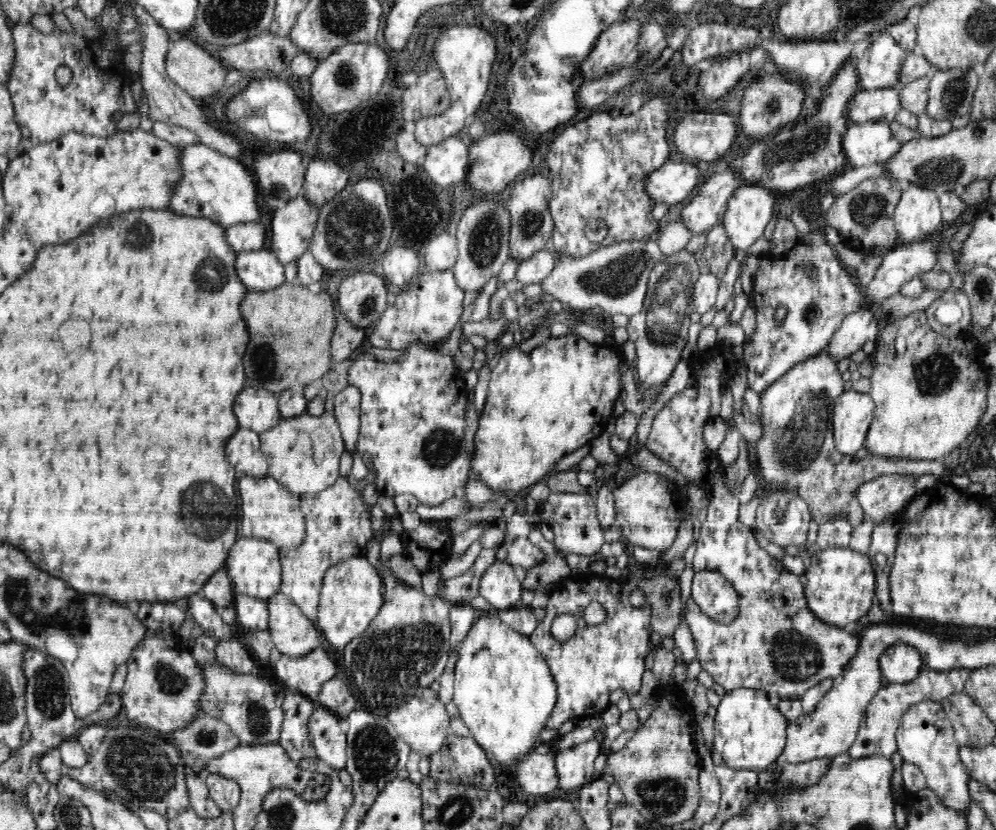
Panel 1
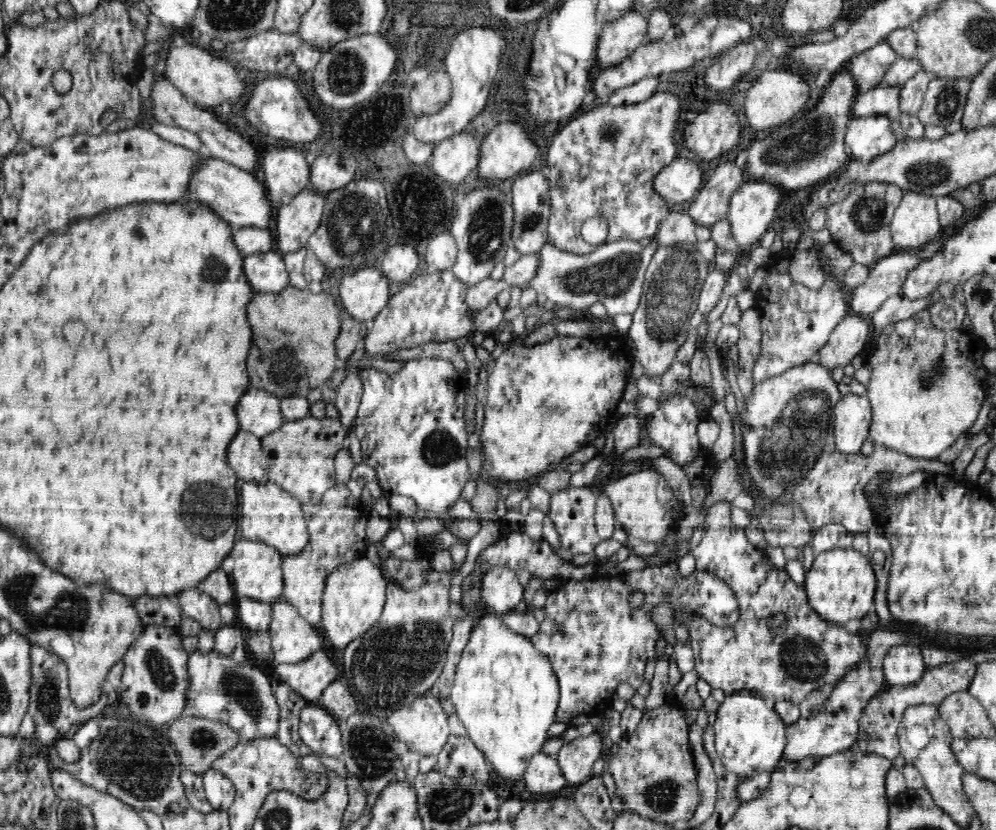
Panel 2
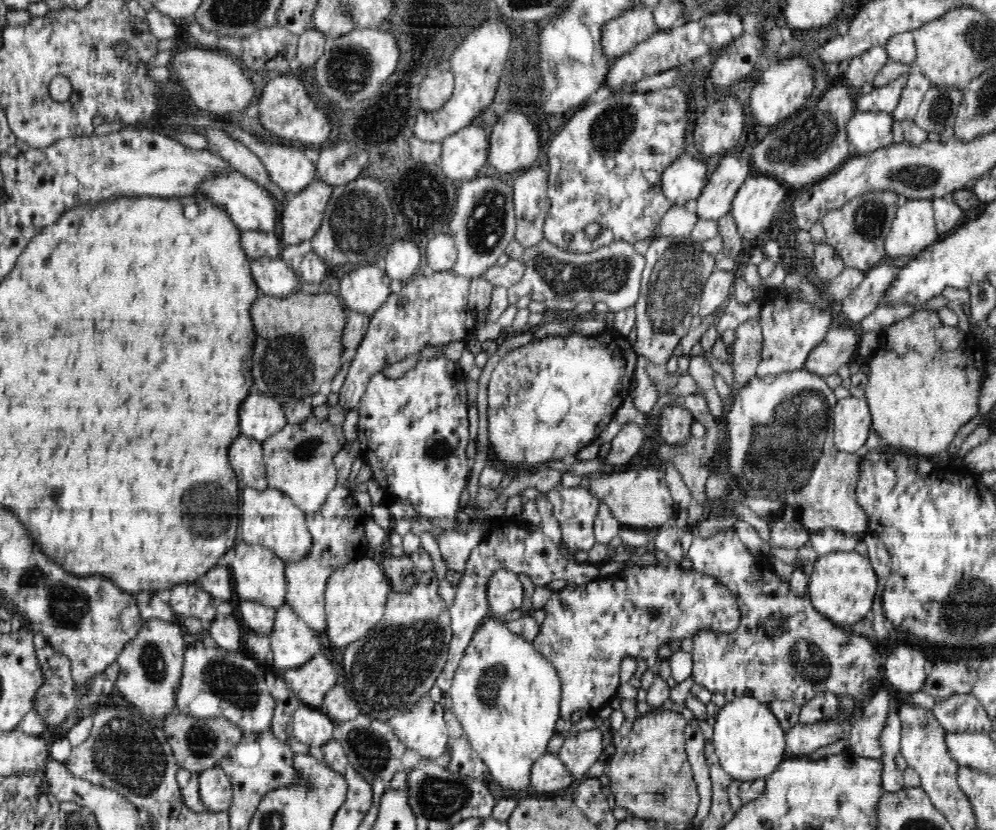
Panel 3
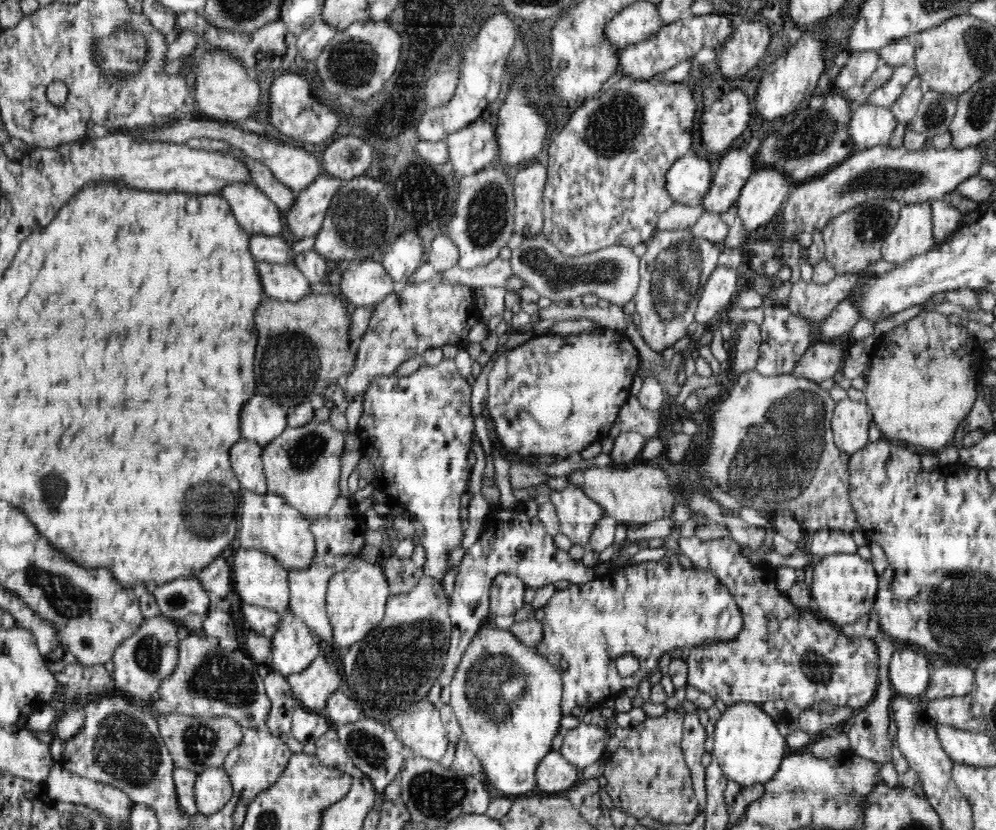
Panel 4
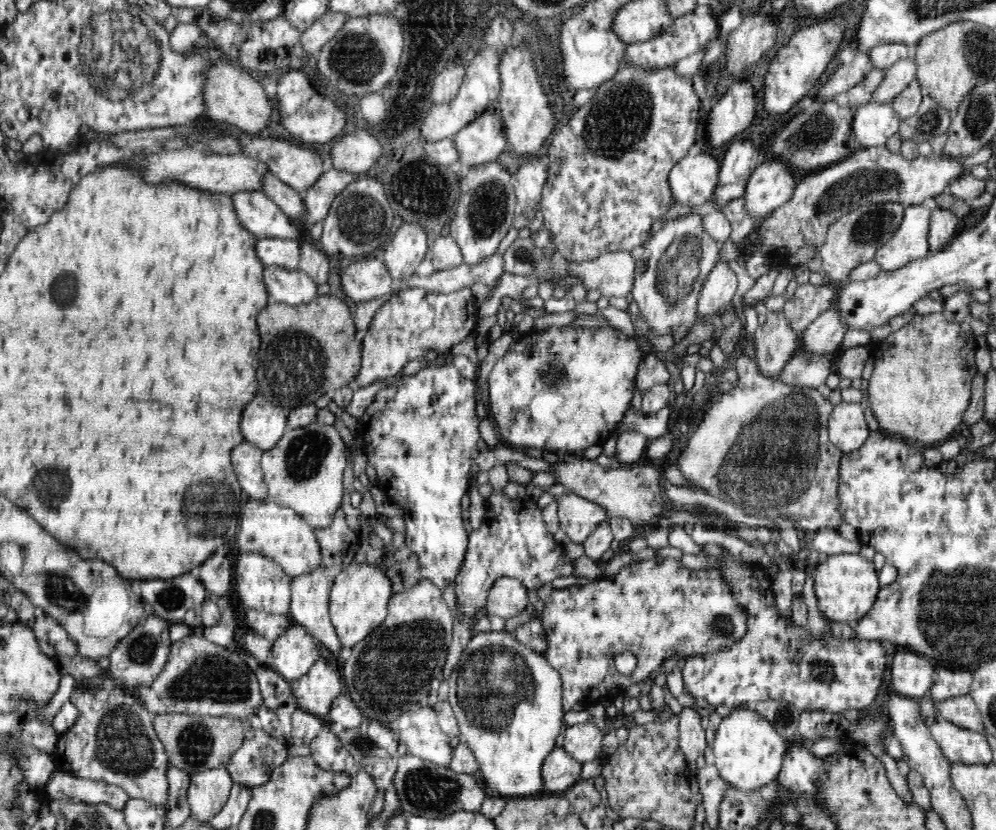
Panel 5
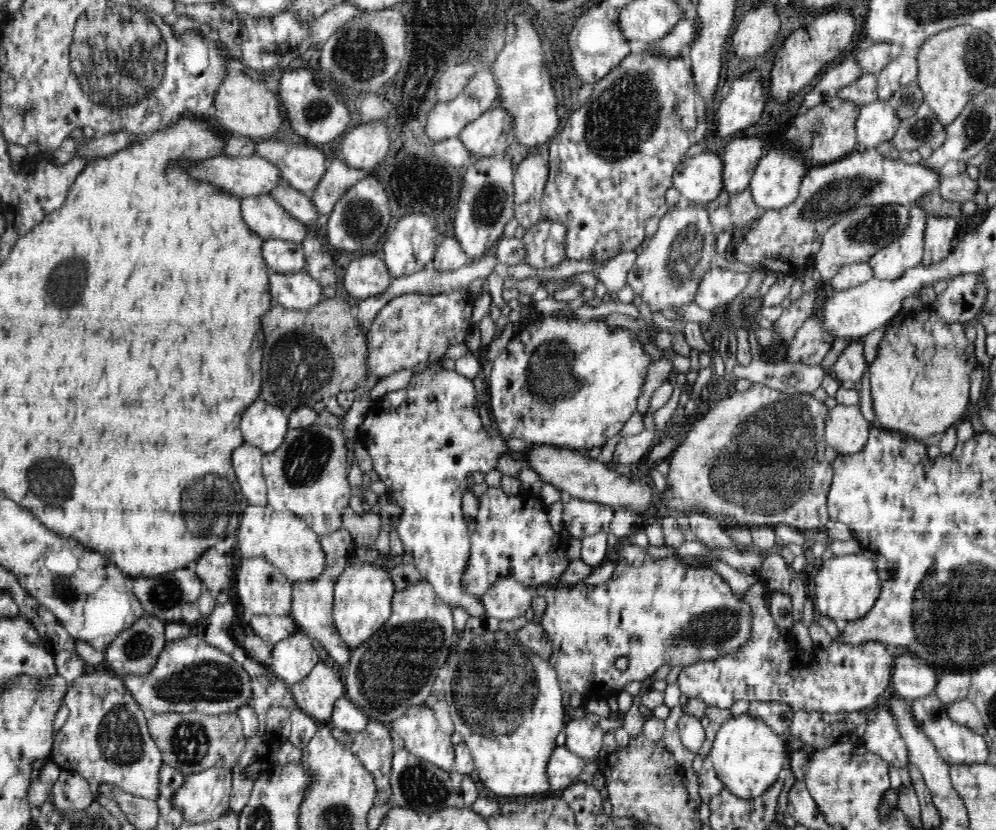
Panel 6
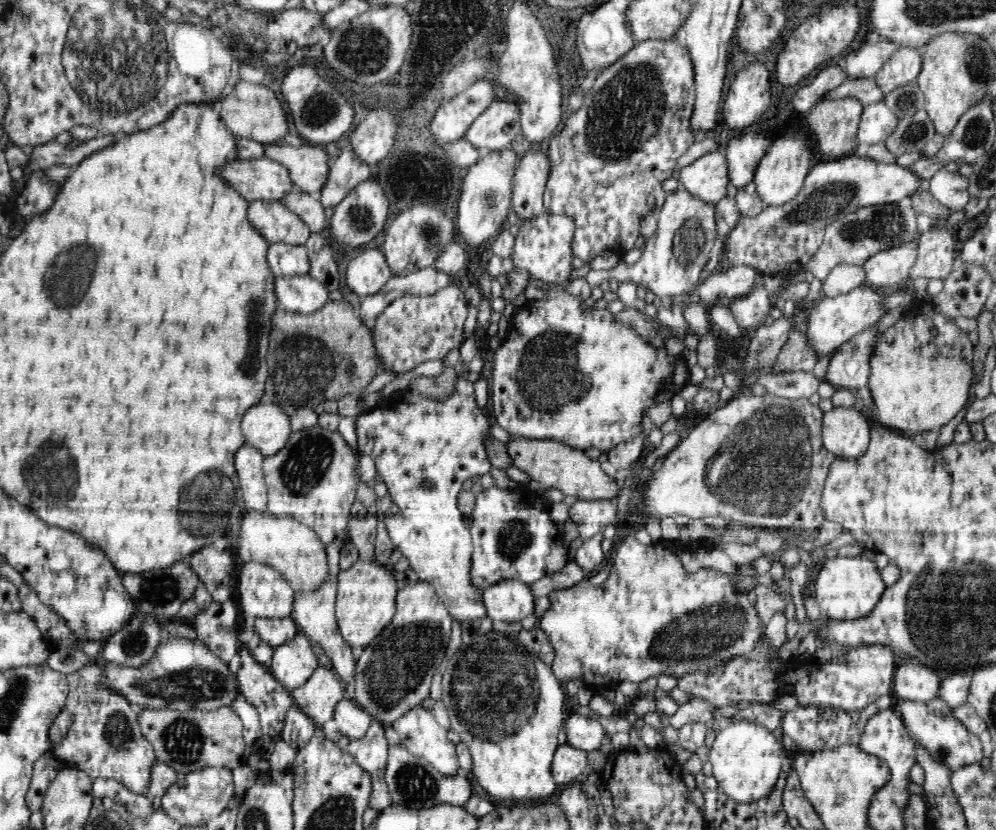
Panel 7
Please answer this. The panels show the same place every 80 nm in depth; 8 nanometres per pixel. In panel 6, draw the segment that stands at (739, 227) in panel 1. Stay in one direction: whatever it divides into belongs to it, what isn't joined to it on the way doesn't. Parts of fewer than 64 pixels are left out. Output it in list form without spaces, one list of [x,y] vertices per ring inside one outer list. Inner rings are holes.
[[[778,145],[767,149],[758,161],[748,186],[760,212],[779,209],[794,202],[798,197],[802,179],[808,171],[808,165],[798,157],[798,153],[794,153],[794,149],[786,149],[786,146]]]

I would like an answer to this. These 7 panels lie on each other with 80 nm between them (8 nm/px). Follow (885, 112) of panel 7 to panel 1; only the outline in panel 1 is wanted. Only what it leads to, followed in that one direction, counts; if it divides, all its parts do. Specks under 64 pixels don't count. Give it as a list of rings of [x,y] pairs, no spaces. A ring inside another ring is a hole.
[[[866,121],[863,123],[848,122],[843,134],[842,150],[852,168],[870,166],[870,164],[885,163],[900,152],[901,144],[892,135],[890,125],[886,121]]]

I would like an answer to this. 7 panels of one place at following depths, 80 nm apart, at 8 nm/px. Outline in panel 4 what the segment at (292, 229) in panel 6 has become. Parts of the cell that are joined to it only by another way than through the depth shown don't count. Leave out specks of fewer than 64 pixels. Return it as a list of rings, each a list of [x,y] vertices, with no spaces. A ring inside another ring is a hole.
[[[232,182],[216,192],[224,197],[238,224],[250,235],[280,235],[284,220],[280,209],[252,182]]]

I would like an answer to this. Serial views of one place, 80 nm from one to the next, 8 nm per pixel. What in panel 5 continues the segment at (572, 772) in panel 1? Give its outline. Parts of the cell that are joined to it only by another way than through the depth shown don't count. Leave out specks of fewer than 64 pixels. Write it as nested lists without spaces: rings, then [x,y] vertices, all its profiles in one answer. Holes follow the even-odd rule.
[[[593,720],[564,727],[563,749],[579,764],[592,762],[602,752],[604,732]]]

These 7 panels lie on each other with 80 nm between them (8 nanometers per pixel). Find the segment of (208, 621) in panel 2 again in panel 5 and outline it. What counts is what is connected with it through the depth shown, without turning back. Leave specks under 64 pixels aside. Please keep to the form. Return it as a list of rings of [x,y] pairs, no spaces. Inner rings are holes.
[[[195,571],[174,578],[139,581],[139,599],[153,608],[153,614],[170,622],[182,622],[190,609],[200,610],[206,589]]]

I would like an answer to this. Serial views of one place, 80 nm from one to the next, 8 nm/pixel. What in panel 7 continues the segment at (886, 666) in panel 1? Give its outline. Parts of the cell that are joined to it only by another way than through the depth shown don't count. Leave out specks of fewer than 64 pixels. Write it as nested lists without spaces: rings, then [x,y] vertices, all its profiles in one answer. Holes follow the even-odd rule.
[[[902,660],[895,667],[893,694],[897,701],[930,702],[938,696],[941,679],[931,668],[914,660]]]

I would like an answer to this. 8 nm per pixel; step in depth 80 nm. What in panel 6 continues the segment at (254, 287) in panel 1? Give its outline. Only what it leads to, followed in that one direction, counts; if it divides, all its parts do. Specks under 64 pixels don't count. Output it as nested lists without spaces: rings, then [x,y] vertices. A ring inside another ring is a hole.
[[[268,269],[268,281],[272,303],[290,310],[309,310],[325,298],[320,283],[305,270],[282,274],[280,271]]]

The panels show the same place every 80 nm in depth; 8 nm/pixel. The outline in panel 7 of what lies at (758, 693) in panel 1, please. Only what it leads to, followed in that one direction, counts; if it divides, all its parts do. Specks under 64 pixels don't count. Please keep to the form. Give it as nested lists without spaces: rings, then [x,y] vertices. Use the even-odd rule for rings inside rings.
[[[738,719],[735,722],[730,721],[723,730],[716,731],[709,761],[712,764],[713,777],[724,794],[740,803],[754,803],[756,799],[766,796],[782,776],[785,753],[786,749],[778,733],[768,730],[761,723]]]

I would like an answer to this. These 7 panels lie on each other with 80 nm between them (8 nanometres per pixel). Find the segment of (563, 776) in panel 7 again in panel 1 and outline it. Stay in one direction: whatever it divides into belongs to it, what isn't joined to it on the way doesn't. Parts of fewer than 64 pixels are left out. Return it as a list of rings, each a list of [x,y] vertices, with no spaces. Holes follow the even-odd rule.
[[[531,752],[520,759],[514,768],[514,776],[520,788],[526,794],[534,794],[534,796],[554,792],[555,787],[558,787],[554,760],[554,756],[550,753],[536,752]]]

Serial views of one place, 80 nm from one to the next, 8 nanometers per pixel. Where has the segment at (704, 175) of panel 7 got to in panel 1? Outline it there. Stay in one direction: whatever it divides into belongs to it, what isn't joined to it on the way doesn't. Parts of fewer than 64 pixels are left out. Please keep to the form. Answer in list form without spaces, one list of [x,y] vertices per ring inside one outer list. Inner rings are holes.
[[[666,161],[646,176],[644,187],[654,202],[678,204],[686,202],[698,186],[698,168],[694,161]]]

